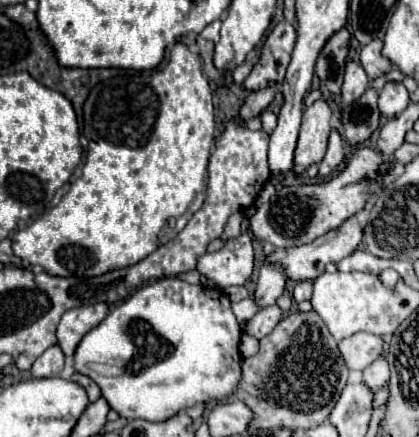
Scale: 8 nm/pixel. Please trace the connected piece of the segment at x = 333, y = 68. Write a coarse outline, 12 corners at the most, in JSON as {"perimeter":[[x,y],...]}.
{"perimeter":[[349,32],[327,40],[315,72],[331,94],[341,94]]}

